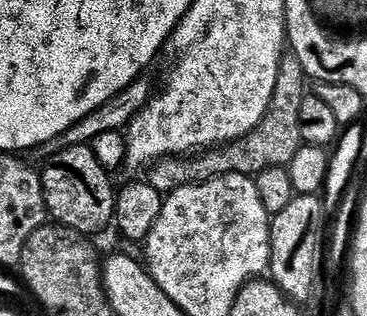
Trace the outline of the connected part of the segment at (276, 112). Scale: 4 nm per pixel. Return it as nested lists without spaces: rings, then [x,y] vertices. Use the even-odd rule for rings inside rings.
[[[293,54],[284,55],[271,108],[248,136],[244,136],[242,140],[234,140],[232,144],[208,150],[198,158],[164,158],[159,163],[151,165],[149,183],[158,192],[170,194],[181,186],[202,184],[204,180],[211,180],[215,176],[236,172],[255,178],[259,172],[269,170],[270,167],[286,168],[293,162],[297,150],[304,147],[298,115],[301,114],[301,102],[305,95],[303,87],[306,84],[309,84],[309,77],[303,73],[301,62],[297,62]]]

